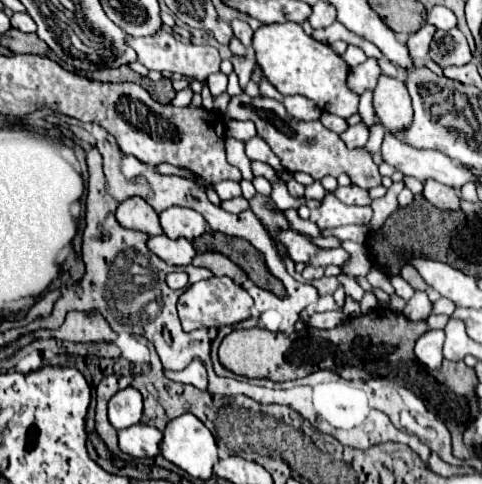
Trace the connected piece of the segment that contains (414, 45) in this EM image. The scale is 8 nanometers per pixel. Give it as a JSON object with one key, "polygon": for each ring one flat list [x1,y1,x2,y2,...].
{"polygon":[[427,23,425,27,421,27,417,33,413,33,407,39,407,47,409,47,409,51,411,51,416,64,425,65,429,59,429,43,431,43,435,31,437,31,437,27]]}

